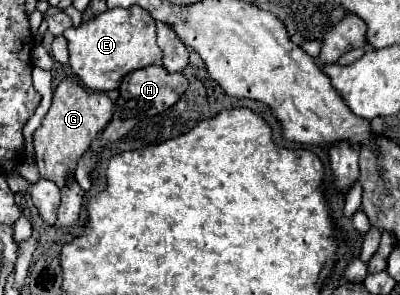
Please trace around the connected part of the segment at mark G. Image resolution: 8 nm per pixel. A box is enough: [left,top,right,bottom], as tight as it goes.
[33,73,113,187]

